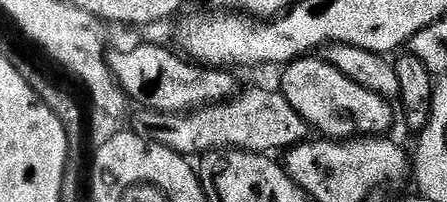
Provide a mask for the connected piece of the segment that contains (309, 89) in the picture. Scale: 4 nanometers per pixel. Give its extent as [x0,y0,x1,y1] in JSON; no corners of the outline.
[282,57,394,137]

